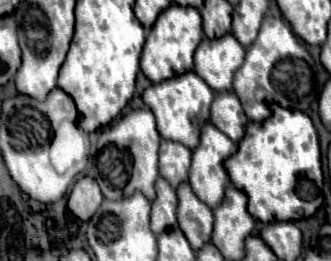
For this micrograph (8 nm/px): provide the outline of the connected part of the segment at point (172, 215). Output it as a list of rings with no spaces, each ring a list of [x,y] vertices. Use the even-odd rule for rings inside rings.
[[[156,180],[156,200],[152,202],[150,214],[150,228],[154,234],[160,234],[172,226],[176,226],[176,190],[164,180]]]

